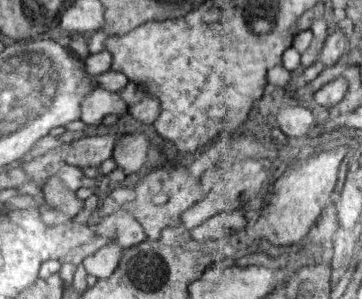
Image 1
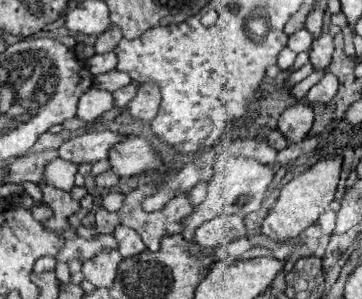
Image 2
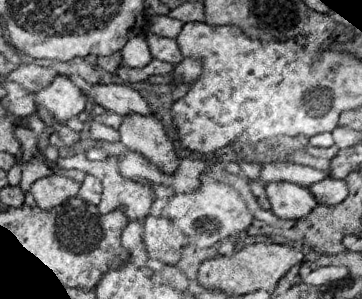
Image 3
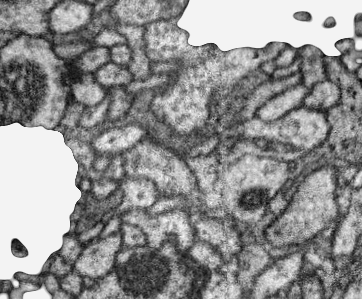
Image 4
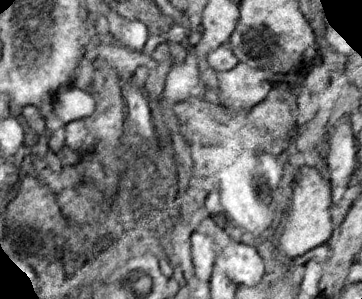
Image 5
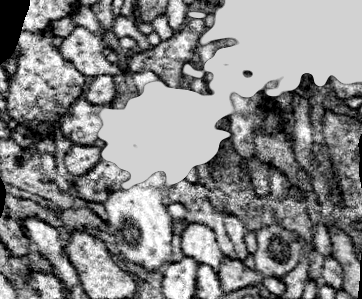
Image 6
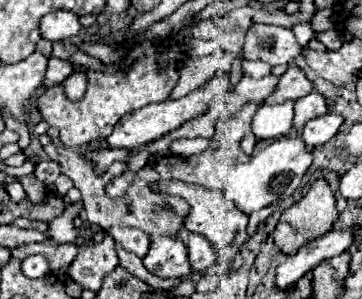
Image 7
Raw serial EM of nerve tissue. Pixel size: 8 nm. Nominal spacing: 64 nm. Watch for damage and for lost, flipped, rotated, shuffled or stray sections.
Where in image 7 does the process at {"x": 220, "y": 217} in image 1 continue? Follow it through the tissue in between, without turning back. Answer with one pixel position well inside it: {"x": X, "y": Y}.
{"x": 201, "y": 256}

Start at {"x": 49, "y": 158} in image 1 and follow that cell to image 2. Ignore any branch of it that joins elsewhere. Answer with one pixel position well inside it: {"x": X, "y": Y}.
{"x": 29, "y": 169}

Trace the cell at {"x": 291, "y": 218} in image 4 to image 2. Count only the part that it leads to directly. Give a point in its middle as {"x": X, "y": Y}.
{"x": 308, "y": 197}

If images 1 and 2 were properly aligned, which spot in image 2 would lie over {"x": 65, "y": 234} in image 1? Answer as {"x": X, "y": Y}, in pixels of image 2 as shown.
{"x": 62, "y": 233}

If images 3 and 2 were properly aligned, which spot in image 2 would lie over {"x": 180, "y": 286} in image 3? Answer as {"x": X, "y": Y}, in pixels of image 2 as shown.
{"x": 262, "y": 254}

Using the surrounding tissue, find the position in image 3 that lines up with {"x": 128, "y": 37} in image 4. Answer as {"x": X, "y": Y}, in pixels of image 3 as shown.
{"x": 206, "y": 25}

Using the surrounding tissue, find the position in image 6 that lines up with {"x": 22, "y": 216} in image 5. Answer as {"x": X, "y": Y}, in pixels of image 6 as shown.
{"x": 351, "y": 132}

